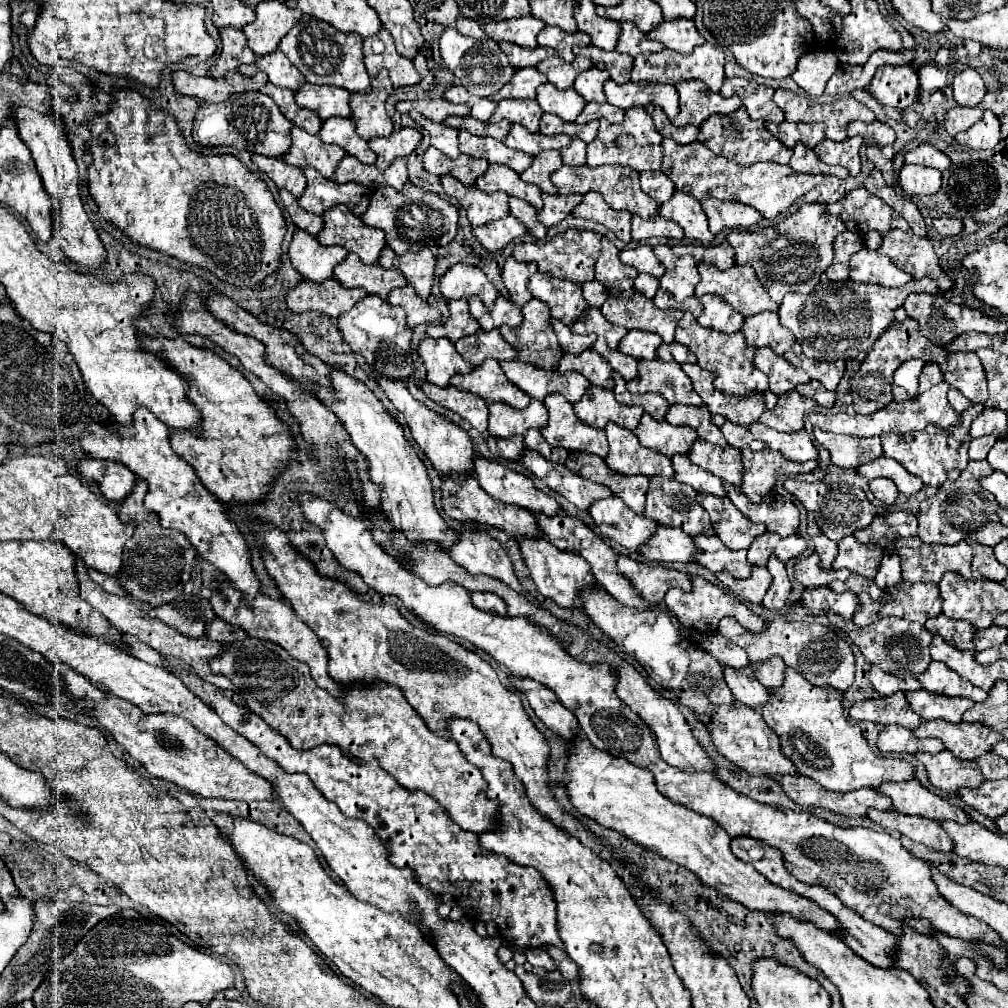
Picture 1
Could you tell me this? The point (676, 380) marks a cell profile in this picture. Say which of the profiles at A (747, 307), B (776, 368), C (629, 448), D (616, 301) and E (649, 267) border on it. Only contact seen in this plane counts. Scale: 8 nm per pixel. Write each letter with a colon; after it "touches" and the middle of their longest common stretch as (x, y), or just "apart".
A: apart
B: apart
C: apart
D: apart
E: apart

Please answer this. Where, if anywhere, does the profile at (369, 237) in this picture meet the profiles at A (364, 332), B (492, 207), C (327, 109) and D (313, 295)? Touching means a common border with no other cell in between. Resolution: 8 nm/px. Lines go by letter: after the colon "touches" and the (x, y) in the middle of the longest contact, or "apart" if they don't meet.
A: apart
B: apart
C: apart
D: apart

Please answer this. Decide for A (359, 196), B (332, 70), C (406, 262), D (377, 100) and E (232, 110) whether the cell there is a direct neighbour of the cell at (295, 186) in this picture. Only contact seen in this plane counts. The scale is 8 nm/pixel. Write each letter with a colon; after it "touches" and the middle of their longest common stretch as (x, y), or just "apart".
A: touches (306, 183)
B: apart
C: apart
D: apart
E: touches (266, 156)

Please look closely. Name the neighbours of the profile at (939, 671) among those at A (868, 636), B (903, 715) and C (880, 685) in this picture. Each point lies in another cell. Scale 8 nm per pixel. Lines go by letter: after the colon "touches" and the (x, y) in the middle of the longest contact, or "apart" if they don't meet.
A: touches (925, 670)
B: apart
C: touches (919, 682)

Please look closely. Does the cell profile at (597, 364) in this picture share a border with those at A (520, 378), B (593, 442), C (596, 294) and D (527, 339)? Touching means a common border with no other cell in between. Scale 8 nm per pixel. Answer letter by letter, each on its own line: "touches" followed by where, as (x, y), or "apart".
A: touches (576, 371)
B: apart
C: apart
D: touches (559, 361)

